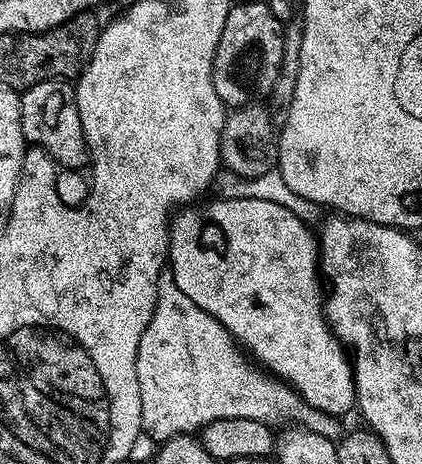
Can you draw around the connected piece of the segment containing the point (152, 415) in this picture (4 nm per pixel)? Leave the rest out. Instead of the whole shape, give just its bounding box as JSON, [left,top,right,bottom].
[135,271,343,443]

